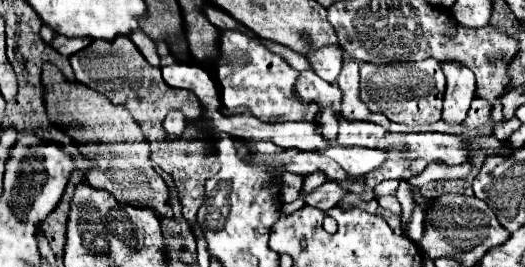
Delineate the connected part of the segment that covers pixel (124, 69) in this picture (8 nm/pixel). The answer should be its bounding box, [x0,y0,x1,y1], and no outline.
[69,37,203,133]

